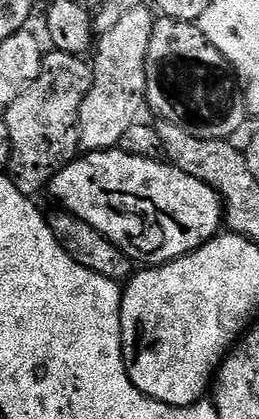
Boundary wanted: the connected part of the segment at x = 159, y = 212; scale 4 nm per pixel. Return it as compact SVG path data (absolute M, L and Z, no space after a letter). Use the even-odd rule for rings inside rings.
M109 149L107 151L89 151L81 154L79 157L67 163L56 176L53 177L50 184L50 192L54 198L60 202L59 206L63 210L69 211L74 217L78 217L82 221L86 221L86 225L90 225L94 229L98 229L98 233L105 235L114 246L120 251L125 251L128 258L140 265L159 265L161 263L169 263L171 259L181 259L182 256L188 255L191 251L197 251L203 243L209 243L211 239L221 234L222 224L225 222L224 204L220 202L220 194L210 185L206 185L198 177L188 175L182 169L172 166L167 161L160 159L144 158L142 156L132 155L130 152L124 152L119 149Z

